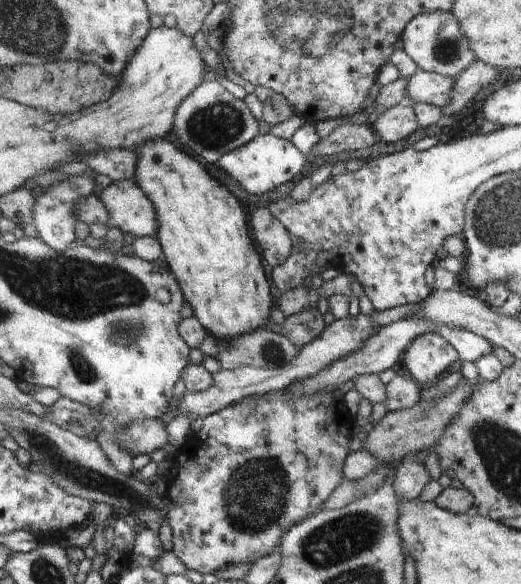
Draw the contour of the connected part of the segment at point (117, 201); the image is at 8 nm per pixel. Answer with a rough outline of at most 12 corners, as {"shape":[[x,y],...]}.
{"shape":[[136,180],[99,197],[133,240],[157,238],[157,209]]}

